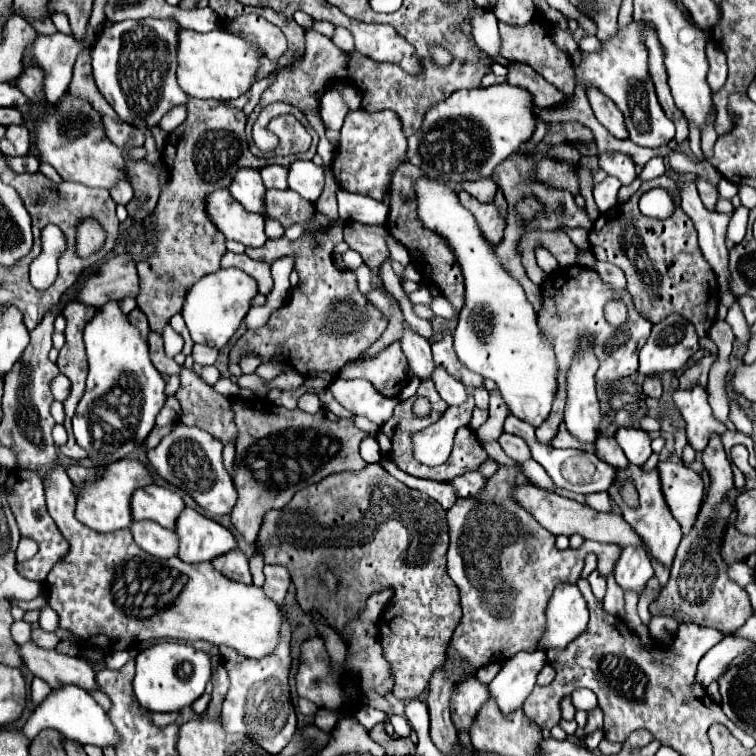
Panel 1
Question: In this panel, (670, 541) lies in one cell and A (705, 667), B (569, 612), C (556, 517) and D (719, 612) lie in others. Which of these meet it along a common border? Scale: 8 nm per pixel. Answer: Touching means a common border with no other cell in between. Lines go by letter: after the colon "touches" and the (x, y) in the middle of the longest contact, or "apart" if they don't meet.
A: apart
B: apart
C: touches (633, 530)
D: touches (676, 550)

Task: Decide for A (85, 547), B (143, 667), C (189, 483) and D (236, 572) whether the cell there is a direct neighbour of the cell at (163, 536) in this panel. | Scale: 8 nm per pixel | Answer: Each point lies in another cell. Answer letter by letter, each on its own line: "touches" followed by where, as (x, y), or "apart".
A: touches (146, 551)
B: apart
C: apart
D: apart

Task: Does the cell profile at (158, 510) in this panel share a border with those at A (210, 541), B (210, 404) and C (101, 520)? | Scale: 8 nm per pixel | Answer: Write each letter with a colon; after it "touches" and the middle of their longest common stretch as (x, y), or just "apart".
A: touches (177, 518)
B: apart
C: touches (131, 497)

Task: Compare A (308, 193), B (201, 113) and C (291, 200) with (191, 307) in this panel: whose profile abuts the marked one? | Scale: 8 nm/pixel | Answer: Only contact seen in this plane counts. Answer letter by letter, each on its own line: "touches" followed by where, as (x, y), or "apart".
A: apart
B: touches (191, 285)
C: apart

